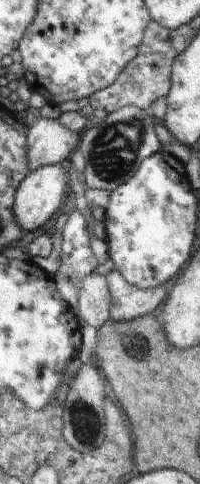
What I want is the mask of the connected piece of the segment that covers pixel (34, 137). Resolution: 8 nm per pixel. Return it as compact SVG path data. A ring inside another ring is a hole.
M37 118L28 128L27 159L31 171L49 164L64 165L79 143L79 134L71 133L56 120Z

